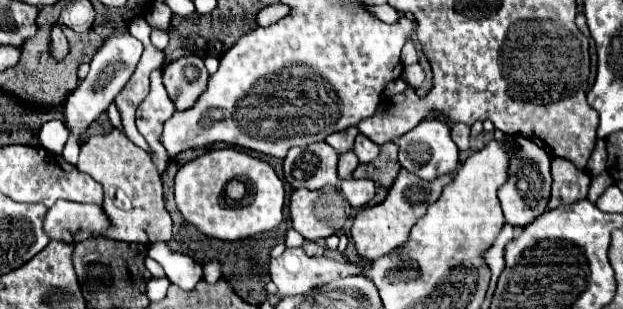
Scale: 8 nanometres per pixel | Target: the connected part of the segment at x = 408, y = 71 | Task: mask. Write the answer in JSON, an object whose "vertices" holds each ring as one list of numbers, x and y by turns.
{"vertices":[[410,64,410,66,406,66,406,68,404,68,404,80,406,80,410,86,418,88,418,86,424,82,422,66,420,66,420,64]]}

